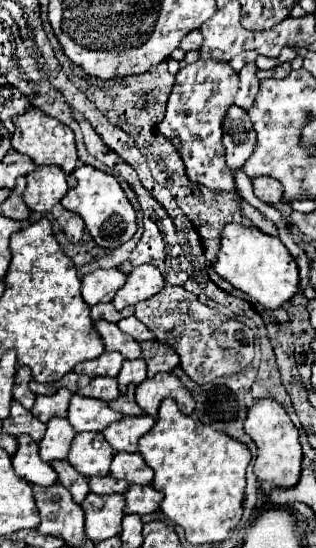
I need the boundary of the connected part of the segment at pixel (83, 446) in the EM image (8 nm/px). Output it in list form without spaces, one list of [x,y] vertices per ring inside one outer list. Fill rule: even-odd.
[[[100,431],[76,433],[68,453],[68,463],[84,477],[108,475],[112,455],[114,451]]]

